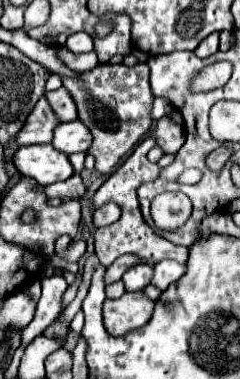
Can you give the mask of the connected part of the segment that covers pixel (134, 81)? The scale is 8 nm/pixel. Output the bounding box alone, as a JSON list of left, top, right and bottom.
[61,63,155,173]

